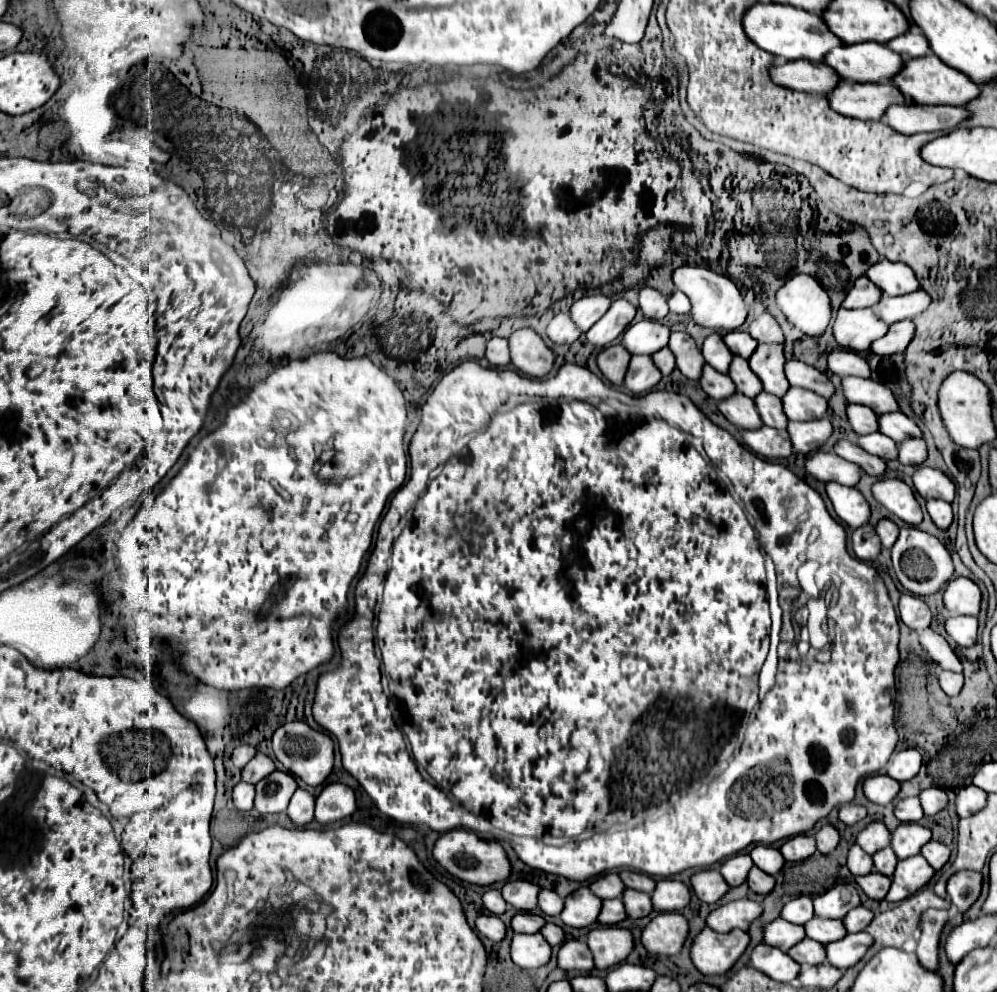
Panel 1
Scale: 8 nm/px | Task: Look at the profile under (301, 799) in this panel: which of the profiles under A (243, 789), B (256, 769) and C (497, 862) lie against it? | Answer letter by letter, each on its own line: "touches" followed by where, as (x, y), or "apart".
A: apart
B: apart
C: apart

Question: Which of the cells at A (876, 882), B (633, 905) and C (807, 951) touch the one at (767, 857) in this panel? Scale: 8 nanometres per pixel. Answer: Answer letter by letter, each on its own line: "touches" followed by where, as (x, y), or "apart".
A: apart
B: apart
C: apart

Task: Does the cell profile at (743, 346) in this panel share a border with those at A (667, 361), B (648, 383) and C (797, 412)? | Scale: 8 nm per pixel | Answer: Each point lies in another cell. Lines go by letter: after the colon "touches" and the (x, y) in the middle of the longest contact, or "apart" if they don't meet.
A: apart
B: apart
C: apart

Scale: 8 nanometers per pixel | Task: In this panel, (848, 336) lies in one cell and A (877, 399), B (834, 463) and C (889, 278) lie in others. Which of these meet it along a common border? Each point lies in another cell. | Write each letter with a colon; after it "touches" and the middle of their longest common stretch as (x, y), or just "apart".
A: apart
B: apart
C: apart

